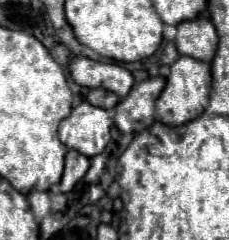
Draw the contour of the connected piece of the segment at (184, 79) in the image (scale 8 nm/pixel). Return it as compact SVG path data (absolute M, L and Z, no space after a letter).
M179 56L171 64L167 86L157 100L157 120L167 126L181 126L195 120L199 114L203 114L203 110L209 104L209 90L211 90L211 66L191 56Z

